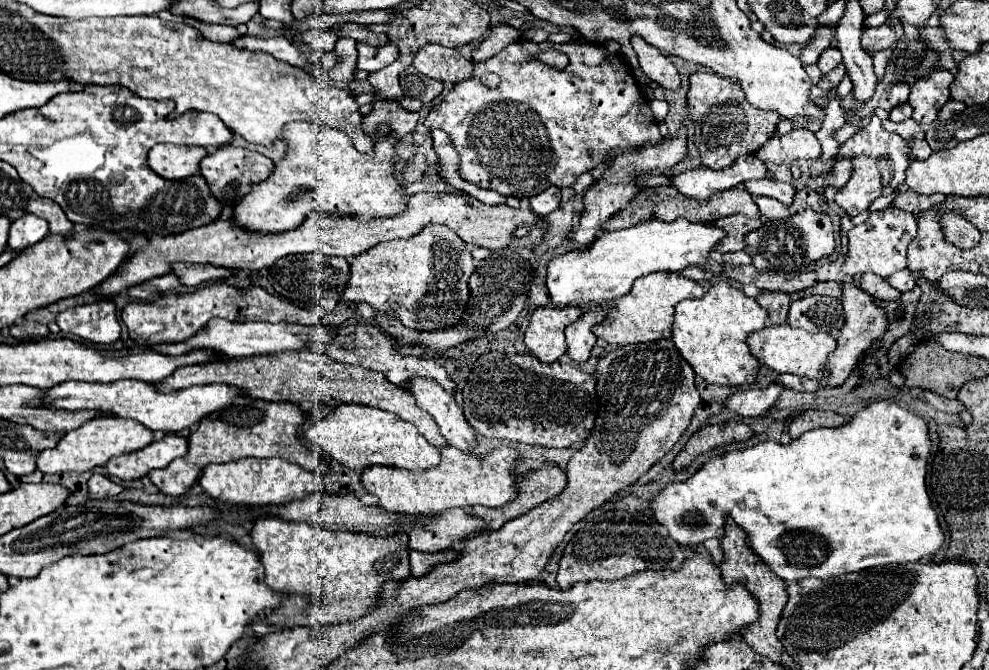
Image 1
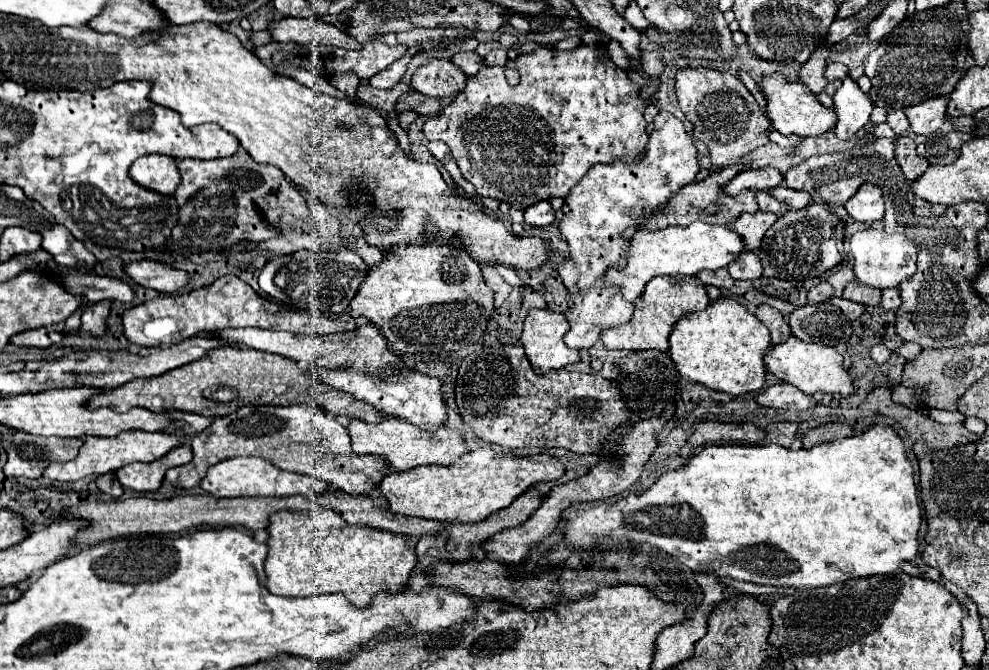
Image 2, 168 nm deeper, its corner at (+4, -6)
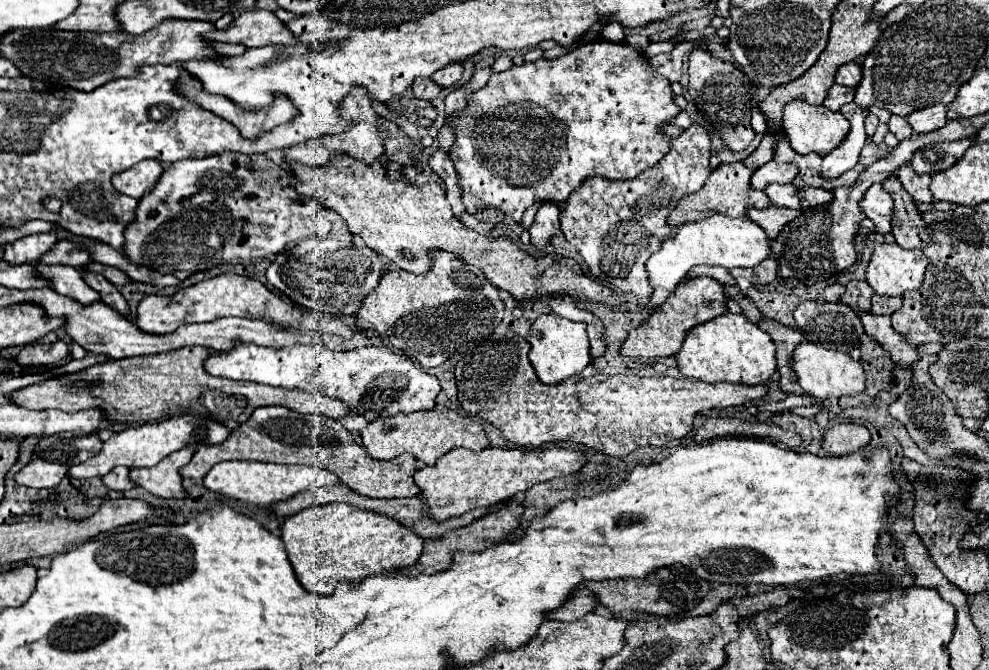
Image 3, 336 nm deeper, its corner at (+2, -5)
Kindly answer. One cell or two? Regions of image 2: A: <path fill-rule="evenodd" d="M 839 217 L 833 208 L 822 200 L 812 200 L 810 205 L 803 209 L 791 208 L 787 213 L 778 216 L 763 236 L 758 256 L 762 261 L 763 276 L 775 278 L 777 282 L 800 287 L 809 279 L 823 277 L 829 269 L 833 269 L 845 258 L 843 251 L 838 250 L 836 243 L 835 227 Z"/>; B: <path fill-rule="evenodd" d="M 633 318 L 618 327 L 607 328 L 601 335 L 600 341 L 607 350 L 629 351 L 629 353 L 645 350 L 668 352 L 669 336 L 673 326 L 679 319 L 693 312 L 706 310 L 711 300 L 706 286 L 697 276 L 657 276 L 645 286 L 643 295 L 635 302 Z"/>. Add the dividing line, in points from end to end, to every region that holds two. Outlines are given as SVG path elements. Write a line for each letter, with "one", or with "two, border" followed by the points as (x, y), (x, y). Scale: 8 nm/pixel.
A: one
B: one

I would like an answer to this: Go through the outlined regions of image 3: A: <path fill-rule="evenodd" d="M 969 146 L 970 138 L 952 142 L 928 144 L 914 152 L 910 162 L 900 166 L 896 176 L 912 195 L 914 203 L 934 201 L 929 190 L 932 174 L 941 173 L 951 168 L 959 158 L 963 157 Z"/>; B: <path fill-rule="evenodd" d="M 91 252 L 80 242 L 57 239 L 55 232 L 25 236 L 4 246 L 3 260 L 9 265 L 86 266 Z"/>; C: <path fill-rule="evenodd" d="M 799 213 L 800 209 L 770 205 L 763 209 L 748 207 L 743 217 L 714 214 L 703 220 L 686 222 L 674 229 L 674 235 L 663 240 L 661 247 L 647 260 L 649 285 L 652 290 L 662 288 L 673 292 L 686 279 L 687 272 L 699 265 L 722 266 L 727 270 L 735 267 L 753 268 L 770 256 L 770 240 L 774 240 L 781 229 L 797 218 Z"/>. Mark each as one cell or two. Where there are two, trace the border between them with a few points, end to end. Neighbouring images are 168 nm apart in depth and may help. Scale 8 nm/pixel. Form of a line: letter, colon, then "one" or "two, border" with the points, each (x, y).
A: two, border (910, 161), (912, 167), (918, 173), (931, 175)
B: two, border (58, 239), (46, 252), (34, 263)
C: two, border (746, 217), (754, 221), (764, 231), (769, 240)

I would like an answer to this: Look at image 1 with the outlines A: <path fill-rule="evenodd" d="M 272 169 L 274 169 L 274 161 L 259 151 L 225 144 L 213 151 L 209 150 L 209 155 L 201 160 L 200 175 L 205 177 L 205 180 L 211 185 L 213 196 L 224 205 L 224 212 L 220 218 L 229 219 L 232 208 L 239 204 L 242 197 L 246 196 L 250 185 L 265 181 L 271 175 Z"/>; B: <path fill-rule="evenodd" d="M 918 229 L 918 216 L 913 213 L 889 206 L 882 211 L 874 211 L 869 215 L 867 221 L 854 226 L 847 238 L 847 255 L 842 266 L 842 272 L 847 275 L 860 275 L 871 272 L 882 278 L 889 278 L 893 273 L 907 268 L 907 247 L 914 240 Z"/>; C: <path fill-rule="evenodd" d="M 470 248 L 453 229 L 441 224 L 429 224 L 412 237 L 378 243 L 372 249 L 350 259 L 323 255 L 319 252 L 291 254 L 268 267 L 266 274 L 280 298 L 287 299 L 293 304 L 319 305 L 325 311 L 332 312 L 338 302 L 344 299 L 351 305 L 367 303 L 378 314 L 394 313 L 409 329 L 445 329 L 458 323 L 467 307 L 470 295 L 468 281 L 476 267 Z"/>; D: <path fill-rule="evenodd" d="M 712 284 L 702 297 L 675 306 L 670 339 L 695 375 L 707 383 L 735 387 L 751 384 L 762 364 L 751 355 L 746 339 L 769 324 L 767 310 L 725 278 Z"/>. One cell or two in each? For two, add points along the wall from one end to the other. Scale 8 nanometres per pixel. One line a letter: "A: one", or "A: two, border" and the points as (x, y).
A: one
B: one
C: two, border (349, 259), (349, 273), (342, 290), (342, 298)
D: one

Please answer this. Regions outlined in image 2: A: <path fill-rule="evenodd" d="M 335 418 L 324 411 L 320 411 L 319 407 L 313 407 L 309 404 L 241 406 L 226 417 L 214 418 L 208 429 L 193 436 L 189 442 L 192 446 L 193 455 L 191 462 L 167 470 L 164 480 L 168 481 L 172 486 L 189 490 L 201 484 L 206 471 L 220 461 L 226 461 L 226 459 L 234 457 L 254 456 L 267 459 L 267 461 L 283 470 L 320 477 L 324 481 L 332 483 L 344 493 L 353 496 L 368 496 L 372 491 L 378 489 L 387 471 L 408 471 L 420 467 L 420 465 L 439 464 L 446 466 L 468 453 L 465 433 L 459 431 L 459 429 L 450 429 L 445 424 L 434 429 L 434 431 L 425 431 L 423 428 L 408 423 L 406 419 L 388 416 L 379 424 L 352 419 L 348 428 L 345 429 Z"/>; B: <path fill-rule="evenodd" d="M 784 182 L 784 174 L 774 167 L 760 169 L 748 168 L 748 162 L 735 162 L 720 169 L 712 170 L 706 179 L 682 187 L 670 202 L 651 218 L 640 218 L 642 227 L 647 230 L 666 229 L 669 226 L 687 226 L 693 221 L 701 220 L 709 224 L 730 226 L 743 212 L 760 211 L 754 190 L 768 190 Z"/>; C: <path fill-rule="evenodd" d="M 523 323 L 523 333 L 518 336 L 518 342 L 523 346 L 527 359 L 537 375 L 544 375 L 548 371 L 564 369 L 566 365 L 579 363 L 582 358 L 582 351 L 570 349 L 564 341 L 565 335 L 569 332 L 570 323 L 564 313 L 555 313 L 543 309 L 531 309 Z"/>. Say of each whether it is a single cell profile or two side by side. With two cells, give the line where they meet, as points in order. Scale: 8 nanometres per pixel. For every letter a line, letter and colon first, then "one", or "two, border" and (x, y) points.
A: two, border (348, 428), (351, 447), (357, 453), (381, 454), (386, 459), (388, 470)
B: two, border (747, 169), (741, 170), (723, 191), (729, 195), (736, 195), (744, 189), (753, 190)
C: one

